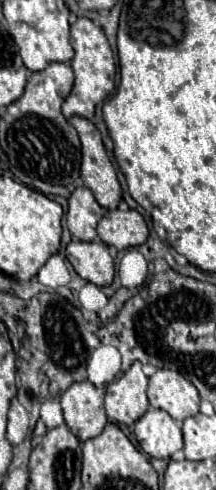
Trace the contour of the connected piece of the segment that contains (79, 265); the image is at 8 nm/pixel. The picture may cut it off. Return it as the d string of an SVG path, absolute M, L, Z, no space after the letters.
M73 240L67 246L67 260L83 280L95 286L109 286L113 282L115 262L109 254L109 246L101 240Z

